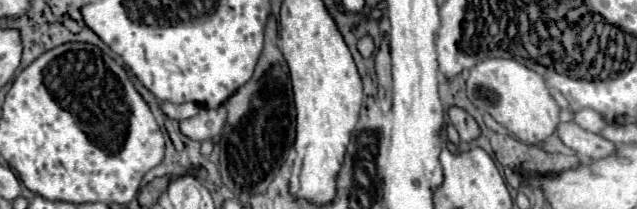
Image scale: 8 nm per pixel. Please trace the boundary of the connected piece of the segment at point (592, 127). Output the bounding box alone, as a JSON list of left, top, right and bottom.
[574,108,606,132]

